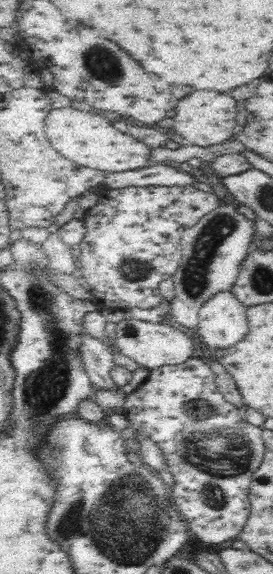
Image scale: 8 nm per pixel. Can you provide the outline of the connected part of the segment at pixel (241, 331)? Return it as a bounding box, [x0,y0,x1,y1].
[196,292,248,355]

